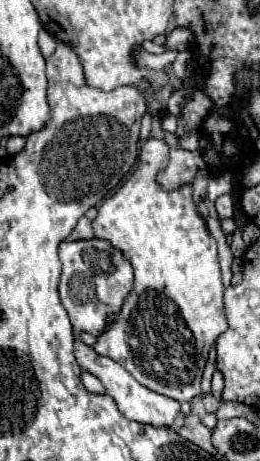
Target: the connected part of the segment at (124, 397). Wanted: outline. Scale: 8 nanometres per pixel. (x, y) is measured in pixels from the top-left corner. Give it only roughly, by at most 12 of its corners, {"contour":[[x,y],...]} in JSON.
{"contour":[[74,333],[74,357],[98,377],[118,411],[170,427],[180,403],[140,385]]}

